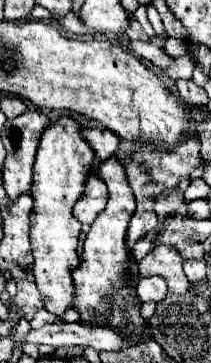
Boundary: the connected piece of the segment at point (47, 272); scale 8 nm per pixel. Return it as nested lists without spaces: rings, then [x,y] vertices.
[[[65,116],[53,122],[41,136],[41,144],[35,158],[33,170],[33,218],[31,218],[31,246],[33,246],[33,276],[35,284],[43,296],[45,310],[57,316],[61,322],[63,314],[73,306],[73,278],[71,270],[79,266],[79,232],[81,224],[71,214],[77,198],[81,198],[81,190],[85,190],[85,180],[89,176],[89,168],[93,166],[95,154],[91,146],[83,140],[79,132],[79,124]]]

